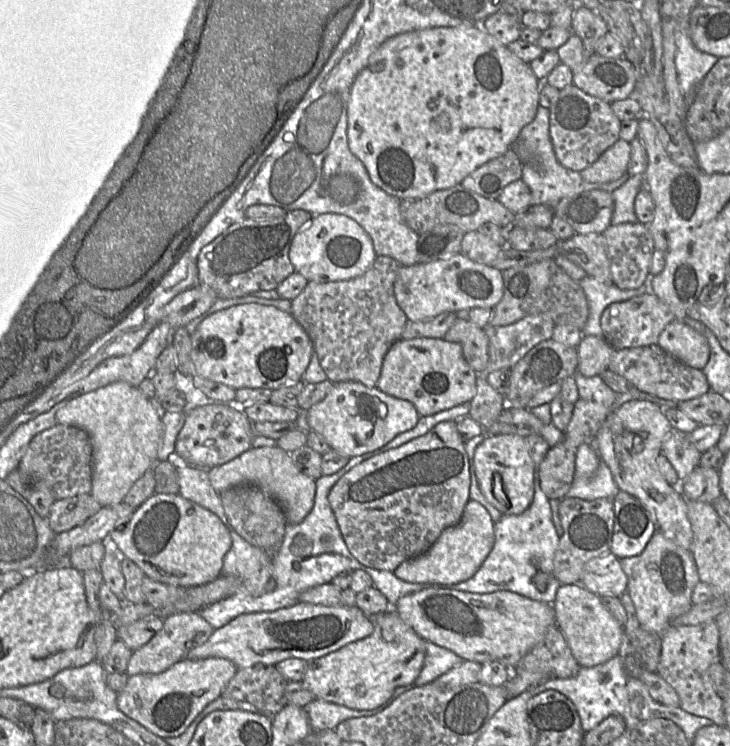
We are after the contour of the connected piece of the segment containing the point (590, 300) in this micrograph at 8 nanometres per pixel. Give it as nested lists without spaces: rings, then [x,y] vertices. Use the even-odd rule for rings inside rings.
[[[562,255],[554,258],[555,263],[572,279],[578,281],[583,289],[589,308],[587,322],[582,334],[602,337],[600,317],[603,310],[611,303],[625,301],[649,291],[648,285],[636,289],[620,289],[616,285],[606,285],[593,277]]]

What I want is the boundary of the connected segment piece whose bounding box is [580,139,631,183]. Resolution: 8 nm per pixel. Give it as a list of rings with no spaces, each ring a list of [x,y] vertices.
[[[619,139],[592,165],[580,171],[583,180],[590,183],[608,183],[622,177],[630,161],[630,143]]]

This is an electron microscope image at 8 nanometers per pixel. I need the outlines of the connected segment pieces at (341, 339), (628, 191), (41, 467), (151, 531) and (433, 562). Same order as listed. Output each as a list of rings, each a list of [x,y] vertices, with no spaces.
[[[376,256],[373,264],[362,275],[341,281],[309,281],[303,291],[291,300],[292,316],[312,341],[322,369],[332,383],[358,381],[376,387],[385,354],[397,340],[408,321],[394,296],[393,285],[400,265],[388,256]]]
[[[635,175],[630,176],[623,185],[612,192],[614,210],[611,224],[638,222],[634,211],[634,201],[643,187],[643,176]]]
[[[56,423],[33,437],[19,462],[19,470],[42,479],[53,491],[56,500],[90,494],[92,490],[92,445],[88,433],[82,428]]]
[[[154,493],[135,509],[123,530],[115,528],[110,536],[120,555],[137,564],[145,576],[179,587],[202,586],[216,580],[221,575],[224,556],[232,545],[228,528],[216,514],[180,494]]]
[[[469,499],[457,524],[445,528],[429,550],[405,560],[393,572],[399,579],[410,583],[456,584],[471,578],[478,571],[494,542],[494,522],[490,513],[482,504]]]

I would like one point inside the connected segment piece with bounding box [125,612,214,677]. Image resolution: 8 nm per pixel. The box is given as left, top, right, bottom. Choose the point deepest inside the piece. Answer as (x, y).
(181, 632)

